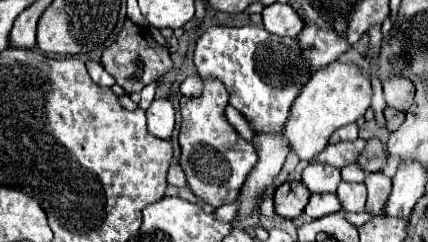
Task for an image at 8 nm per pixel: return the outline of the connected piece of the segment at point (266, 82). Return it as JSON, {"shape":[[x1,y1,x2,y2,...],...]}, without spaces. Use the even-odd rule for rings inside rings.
{"shape":[[209,26,197,40,195,68,203,80,219,78,225,84,229,104,245,116,255,134,279,134,283,130,293,100,313,74,295,38,275,36,263,26]]}

